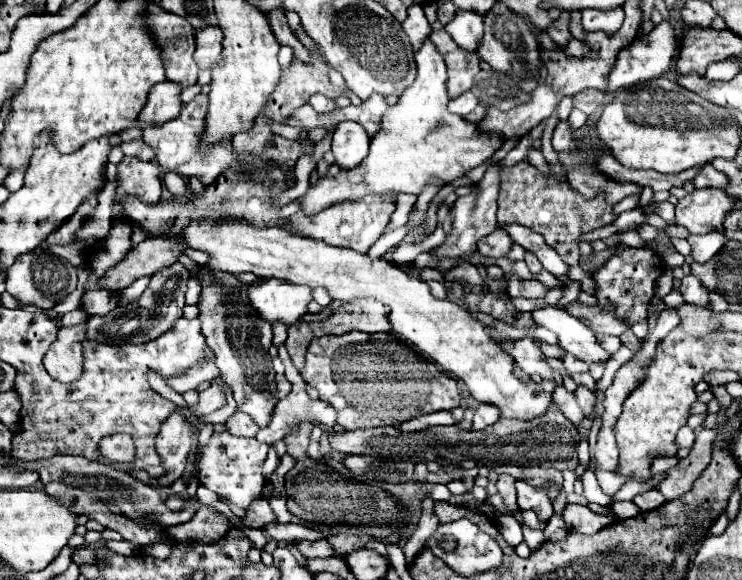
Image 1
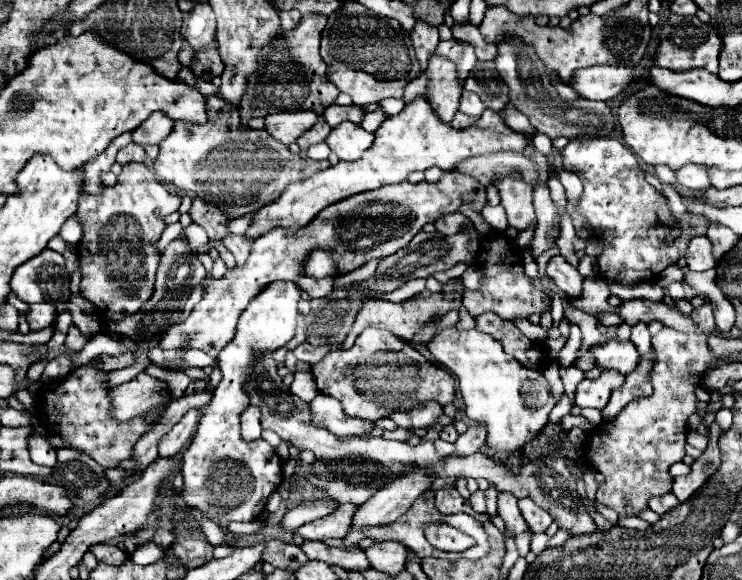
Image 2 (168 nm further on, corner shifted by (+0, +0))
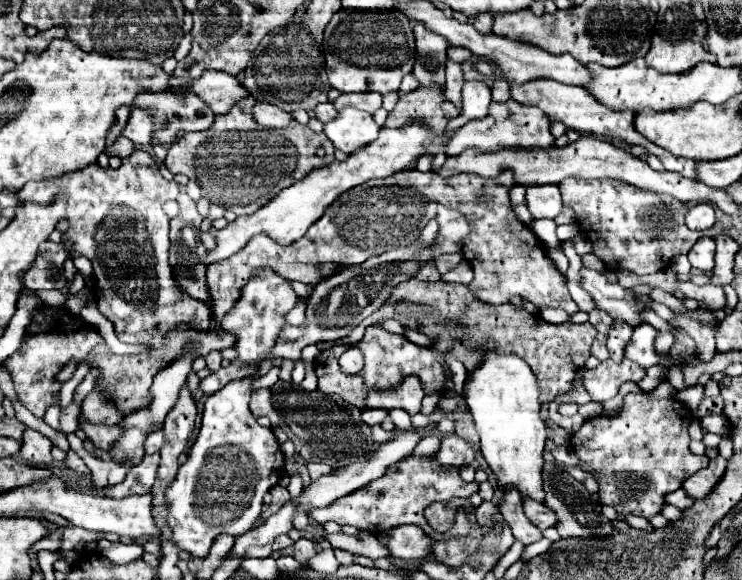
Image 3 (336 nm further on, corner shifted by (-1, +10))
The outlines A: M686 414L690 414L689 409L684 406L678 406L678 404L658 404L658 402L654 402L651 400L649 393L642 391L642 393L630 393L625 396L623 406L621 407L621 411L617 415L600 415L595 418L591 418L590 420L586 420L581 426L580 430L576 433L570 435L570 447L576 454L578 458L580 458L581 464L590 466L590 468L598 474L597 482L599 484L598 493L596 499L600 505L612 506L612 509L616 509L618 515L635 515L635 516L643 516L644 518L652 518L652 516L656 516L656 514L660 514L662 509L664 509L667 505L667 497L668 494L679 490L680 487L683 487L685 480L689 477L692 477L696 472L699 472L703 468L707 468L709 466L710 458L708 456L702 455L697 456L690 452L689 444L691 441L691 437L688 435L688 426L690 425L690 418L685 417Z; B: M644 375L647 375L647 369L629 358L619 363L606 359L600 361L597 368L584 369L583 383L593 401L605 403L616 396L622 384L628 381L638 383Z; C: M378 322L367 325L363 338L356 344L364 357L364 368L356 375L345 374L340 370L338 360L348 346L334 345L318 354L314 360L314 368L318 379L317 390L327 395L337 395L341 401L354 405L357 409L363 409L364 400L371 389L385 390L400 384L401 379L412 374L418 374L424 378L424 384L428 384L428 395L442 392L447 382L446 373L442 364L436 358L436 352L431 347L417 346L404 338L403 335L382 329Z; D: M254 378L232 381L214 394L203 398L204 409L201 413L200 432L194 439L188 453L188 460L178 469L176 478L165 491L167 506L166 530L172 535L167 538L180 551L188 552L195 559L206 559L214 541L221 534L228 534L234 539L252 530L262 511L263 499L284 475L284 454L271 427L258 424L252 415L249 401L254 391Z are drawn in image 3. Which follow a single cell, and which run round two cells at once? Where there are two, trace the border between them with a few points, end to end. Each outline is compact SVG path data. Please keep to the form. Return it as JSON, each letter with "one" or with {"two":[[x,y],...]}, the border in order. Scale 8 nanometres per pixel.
{"A":"one","B":"one","C":"one","D":"one"}

